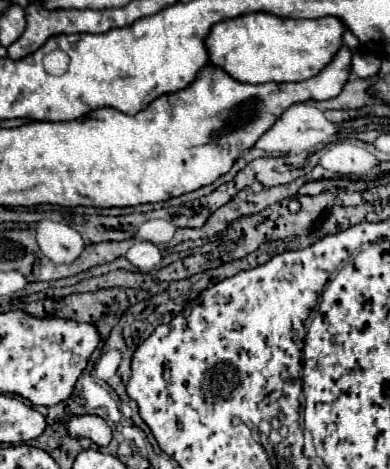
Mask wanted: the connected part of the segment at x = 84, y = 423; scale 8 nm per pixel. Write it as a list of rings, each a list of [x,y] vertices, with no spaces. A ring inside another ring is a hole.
[[[83,414],[83,416],[71,416],[65,424],[67,434],[71,438],[91,438],[99,446],[107,446],[111,442],[111,428],[105,424],[103,418],[95,414]]]

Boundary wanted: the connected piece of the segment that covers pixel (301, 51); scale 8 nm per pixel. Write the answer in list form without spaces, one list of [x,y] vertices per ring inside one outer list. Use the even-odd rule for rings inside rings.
[[[251,12],[237,18],[229,18],[223,22],[213,24],[209,36],[205,38],[209,62],[225,70],[231,78],[247,84],[263,84],[263,82],[301,82],[319,74],[331,58],[341,48],[341,36],[345,32],[343,22],[339,18],[327,16],[317,20],[293,20],[293,18],[279,18],[269,12]]]

